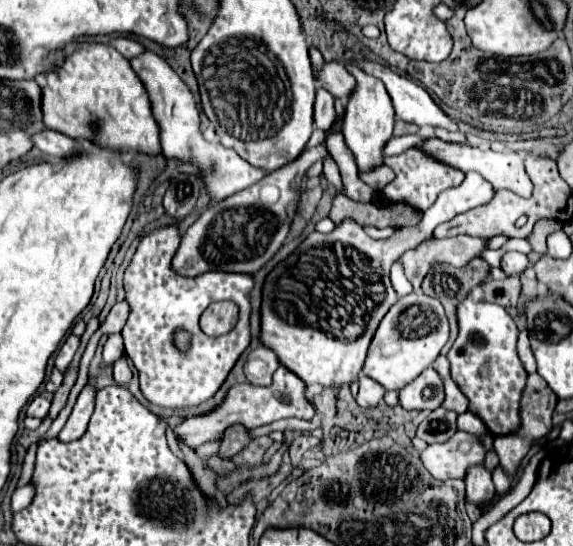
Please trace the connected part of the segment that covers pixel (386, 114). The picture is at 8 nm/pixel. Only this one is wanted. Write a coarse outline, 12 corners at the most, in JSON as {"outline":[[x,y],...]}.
{"outline":[[346,65],[358,81],[344,143],[360,173],[384,163],[394,107],[380,79]]}

